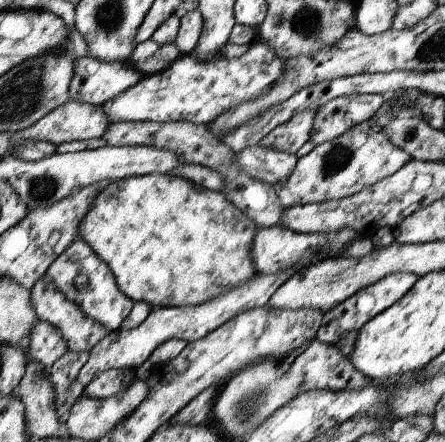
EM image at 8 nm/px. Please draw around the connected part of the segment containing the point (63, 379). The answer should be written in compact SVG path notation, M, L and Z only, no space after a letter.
M67 349L66 353L48 369L55 391L56 415L63 426L68 421L70 409L82 397L83 390L77 386L78 373L88 363L88 358L89 352L80 353Z

